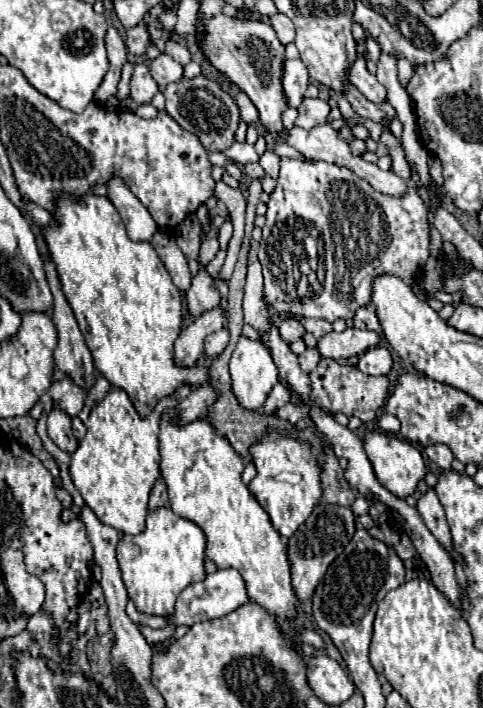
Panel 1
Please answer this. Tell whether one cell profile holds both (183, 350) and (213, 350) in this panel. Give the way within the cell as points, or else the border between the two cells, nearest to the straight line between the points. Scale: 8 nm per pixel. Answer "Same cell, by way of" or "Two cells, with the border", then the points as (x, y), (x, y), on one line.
Two cells, with the border (205, 358), (204, 340), (206, 336), (226, 326)

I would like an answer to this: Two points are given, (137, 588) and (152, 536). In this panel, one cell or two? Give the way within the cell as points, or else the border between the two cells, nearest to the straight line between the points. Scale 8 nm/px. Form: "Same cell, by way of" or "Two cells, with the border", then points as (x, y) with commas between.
Same cell, by way of (147, 562)

